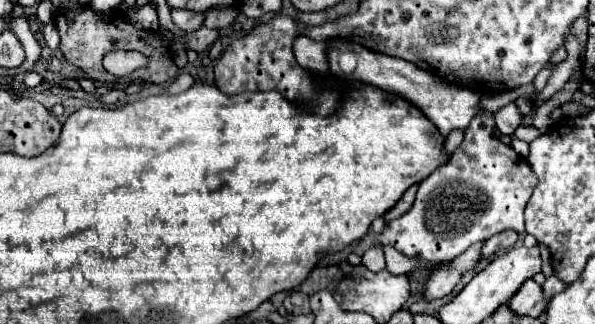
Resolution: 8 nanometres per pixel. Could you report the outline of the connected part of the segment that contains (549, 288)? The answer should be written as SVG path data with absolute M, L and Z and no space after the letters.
M552 274L550 278L546 278L546 282L544 282L544 294L546 294L546 298L550 300L554 294L558 294L558 292L562 292L564 288L566 288L566 282L562 280L560 282L560 278L556 278L556 274Z

